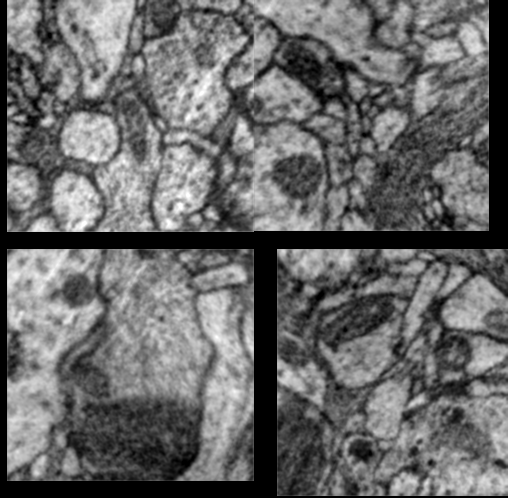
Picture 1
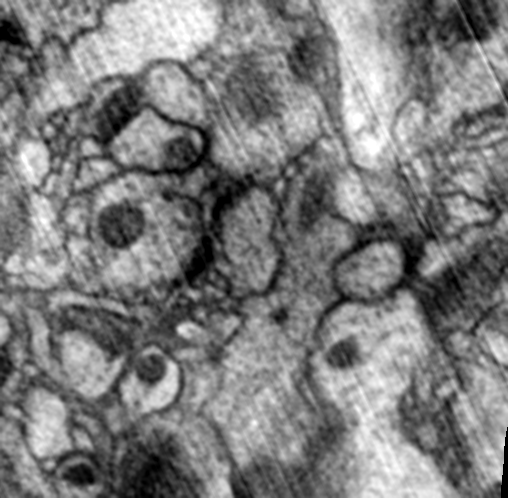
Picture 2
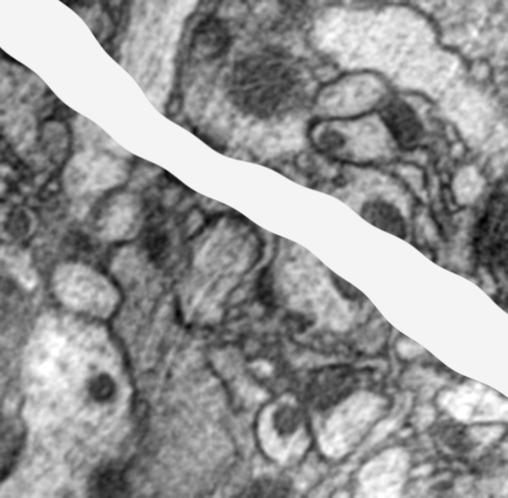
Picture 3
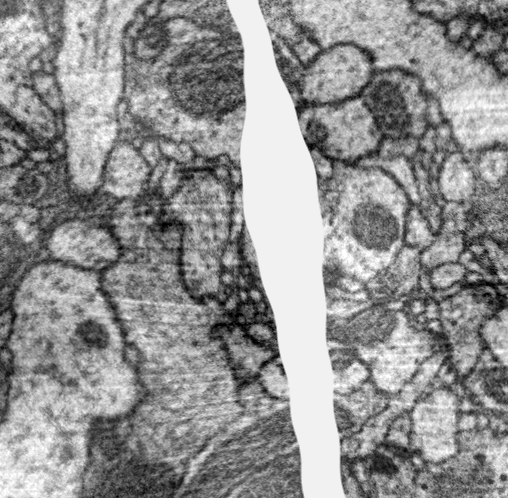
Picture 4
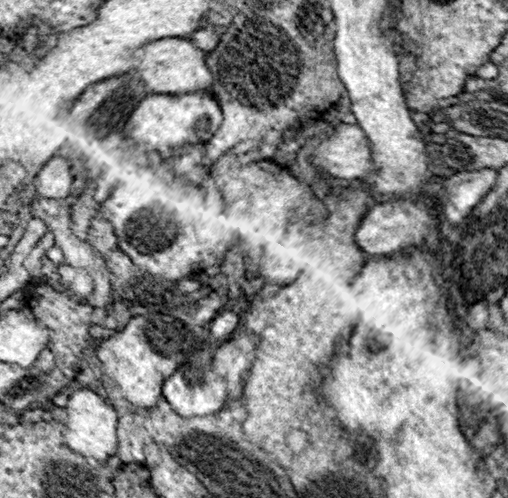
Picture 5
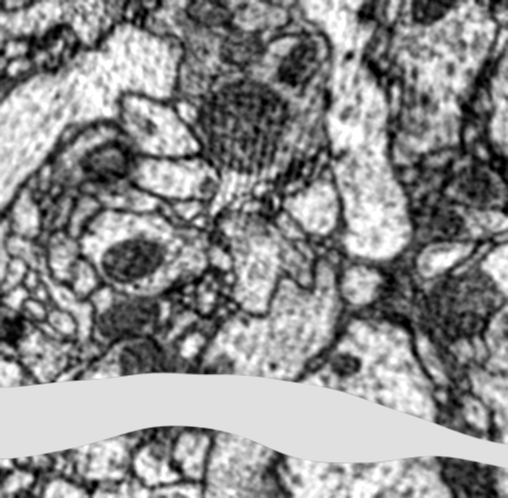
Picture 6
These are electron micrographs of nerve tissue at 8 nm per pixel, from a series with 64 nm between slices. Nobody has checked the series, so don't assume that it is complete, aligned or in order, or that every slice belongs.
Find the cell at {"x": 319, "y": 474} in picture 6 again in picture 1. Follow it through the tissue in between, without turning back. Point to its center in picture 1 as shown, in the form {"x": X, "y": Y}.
{"x": 48, "y": 291}

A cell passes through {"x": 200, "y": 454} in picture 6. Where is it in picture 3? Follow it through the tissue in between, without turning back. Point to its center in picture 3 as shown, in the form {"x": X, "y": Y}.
{"x": 227, "y": 361}

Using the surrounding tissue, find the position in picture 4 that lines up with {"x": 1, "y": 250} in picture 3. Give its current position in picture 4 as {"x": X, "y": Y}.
{"x": 5, "y": 212}

